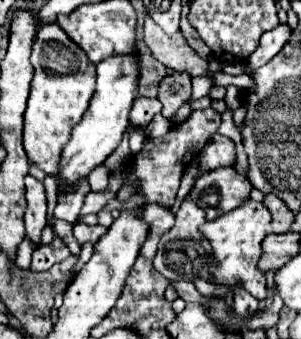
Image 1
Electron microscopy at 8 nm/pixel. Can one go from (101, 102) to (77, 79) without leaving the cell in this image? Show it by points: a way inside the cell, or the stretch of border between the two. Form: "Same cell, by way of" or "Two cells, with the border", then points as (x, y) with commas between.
Two cells, with the border (66, 144), (71, 130), (81, 121), (93, 97), (94, 89), (96, 89), (96, 65)

